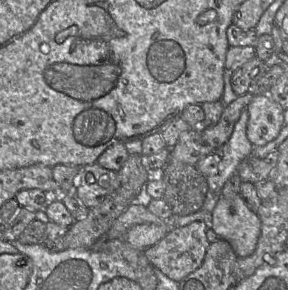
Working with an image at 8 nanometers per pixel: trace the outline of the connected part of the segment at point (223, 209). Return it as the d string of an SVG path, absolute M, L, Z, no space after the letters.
M241 195L221 196L212 211L209 225L220 239L230 243L239 258L252 255L261 234L261 221L246 205Z

